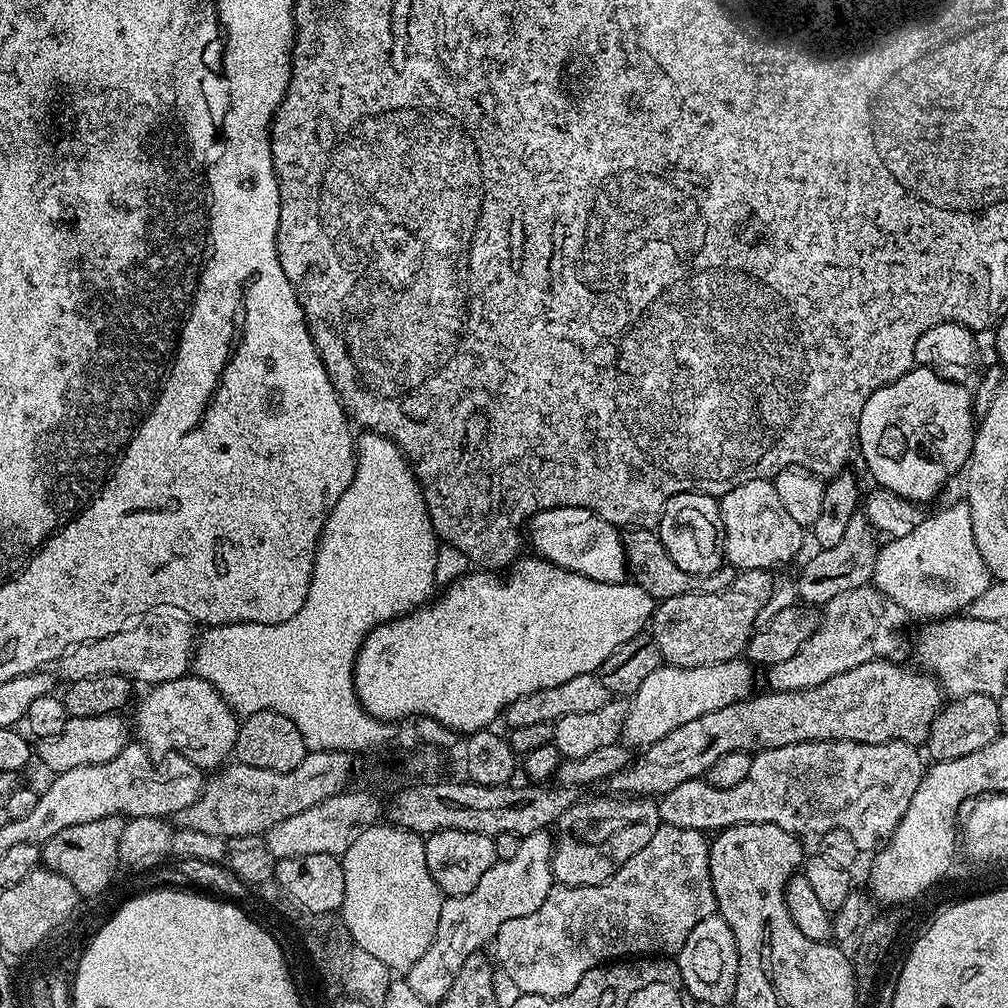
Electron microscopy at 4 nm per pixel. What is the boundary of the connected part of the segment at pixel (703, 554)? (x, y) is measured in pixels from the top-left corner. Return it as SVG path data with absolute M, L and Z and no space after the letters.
M683 492L670 498L662 509L658 535L662 546L666 546L666 554L678 562L683 572L705 576L725 567L724 527L715 496L706 496L703 492Z

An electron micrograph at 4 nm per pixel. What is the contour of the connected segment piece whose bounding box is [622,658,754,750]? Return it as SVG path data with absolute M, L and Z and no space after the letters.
M744 658L718 662L714 666L697 668L661 666L654 669L628 700L623 743L633 749L636 747L636 750L643 750L649 744L666 738L670 730L678 730L678 726L686 726L686 722L702 718L702 714L710 714L714 710L722 710L722 706L730 706L739 700L749 699L754 692L752 671L753 665Z

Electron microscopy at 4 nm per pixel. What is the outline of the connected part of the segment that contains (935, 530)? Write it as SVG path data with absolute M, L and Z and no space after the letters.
M967 503L952 504L933 516L931 513L924 519L922 526L918 526L918 530L906 534L906 538L901 540L888 540L885 545L885 548L883 545L877 551L872 580L875 587L898 602L905 613L928 616L924 618L948 618L963 613L974 602L974 598L978 598L978 594L988 589L990 573L986 562L982 562L982 554L978 554L978 542L974 542L974 526L970 522Z

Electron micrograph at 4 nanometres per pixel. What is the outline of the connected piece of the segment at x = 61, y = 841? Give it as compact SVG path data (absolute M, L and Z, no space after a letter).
M119 816L98 818L98 822L82 822L78 826L66 826L66 830L58 830L54 838L42 845L42 864L62 874L62 878L70 878L74 890L81 898L100 896L112 884L116 876L116 868L121 867L120 839L125 821Z

